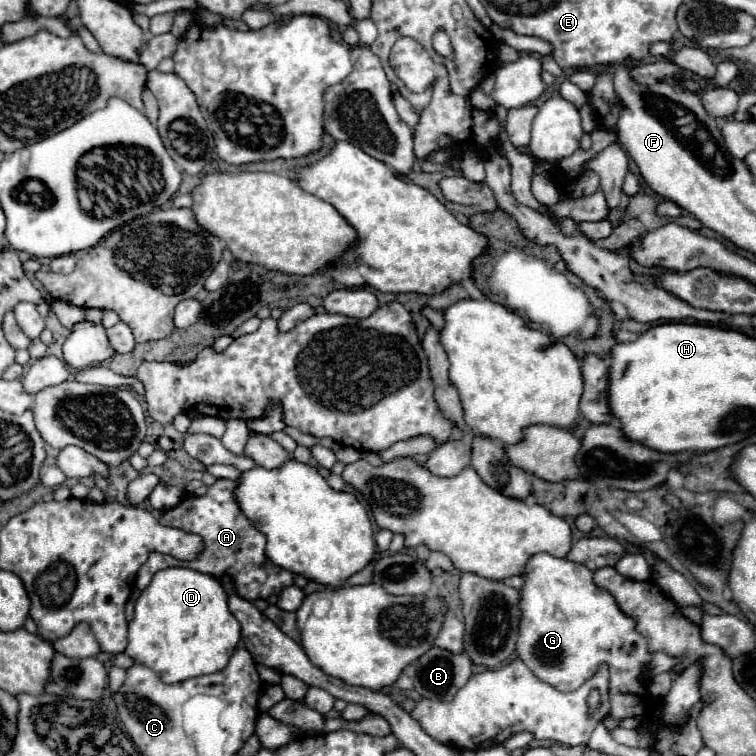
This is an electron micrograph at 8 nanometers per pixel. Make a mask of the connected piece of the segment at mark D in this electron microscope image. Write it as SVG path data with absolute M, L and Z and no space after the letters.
M166 568L156 572L150 586L136 600L124 654L146 664L164 684L176 684L226 668L238 642L240 624L228 610L220 580L190 568Z

